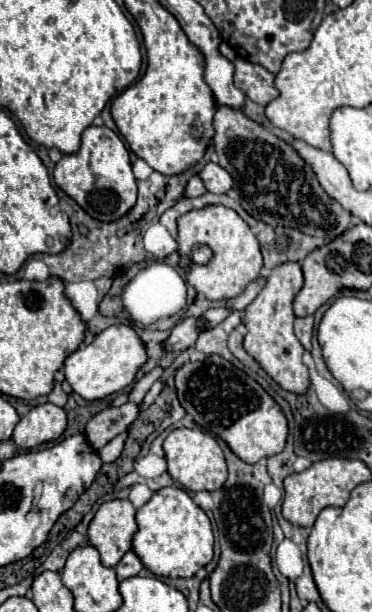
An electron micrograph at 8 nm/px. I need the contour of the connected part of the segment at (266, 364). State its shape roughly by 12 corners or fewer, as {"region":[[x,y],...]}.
{"region":[[297,261],[271,269],[245,309],[245,351],[287,391],[309,373],[293,333]]}

